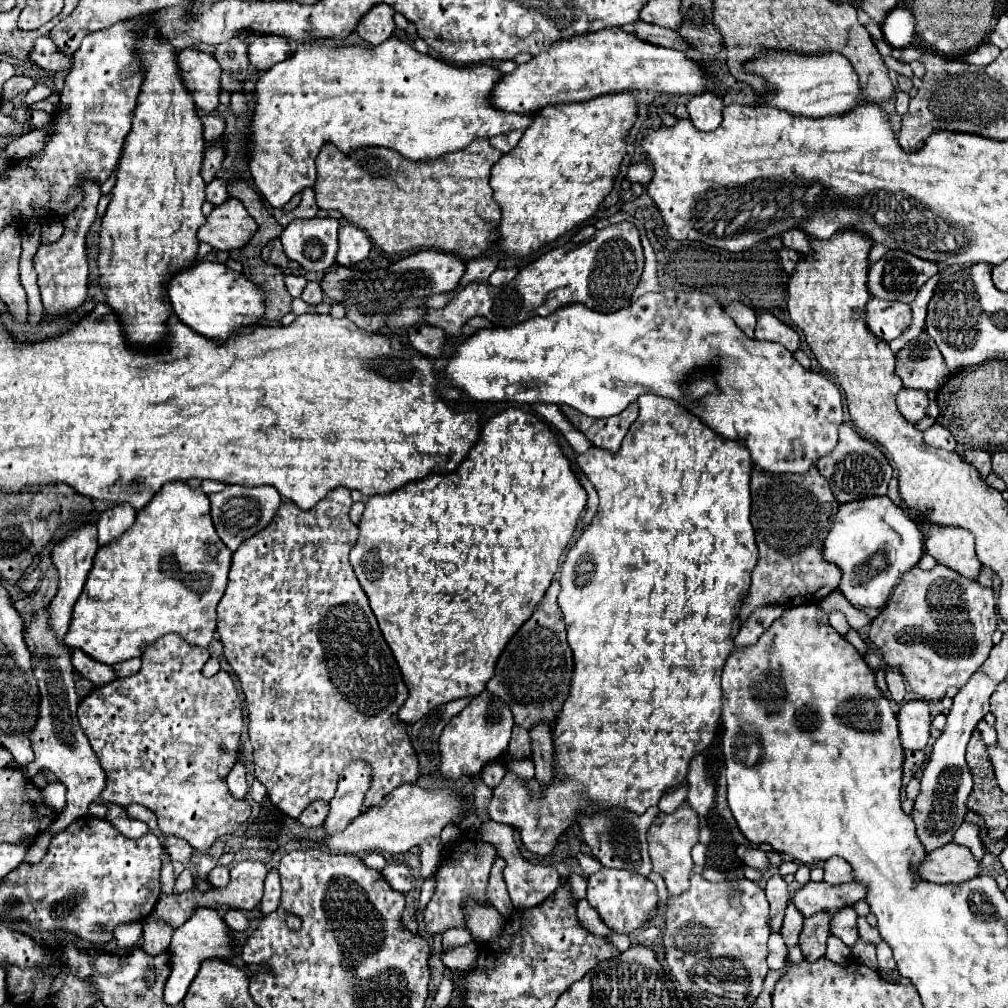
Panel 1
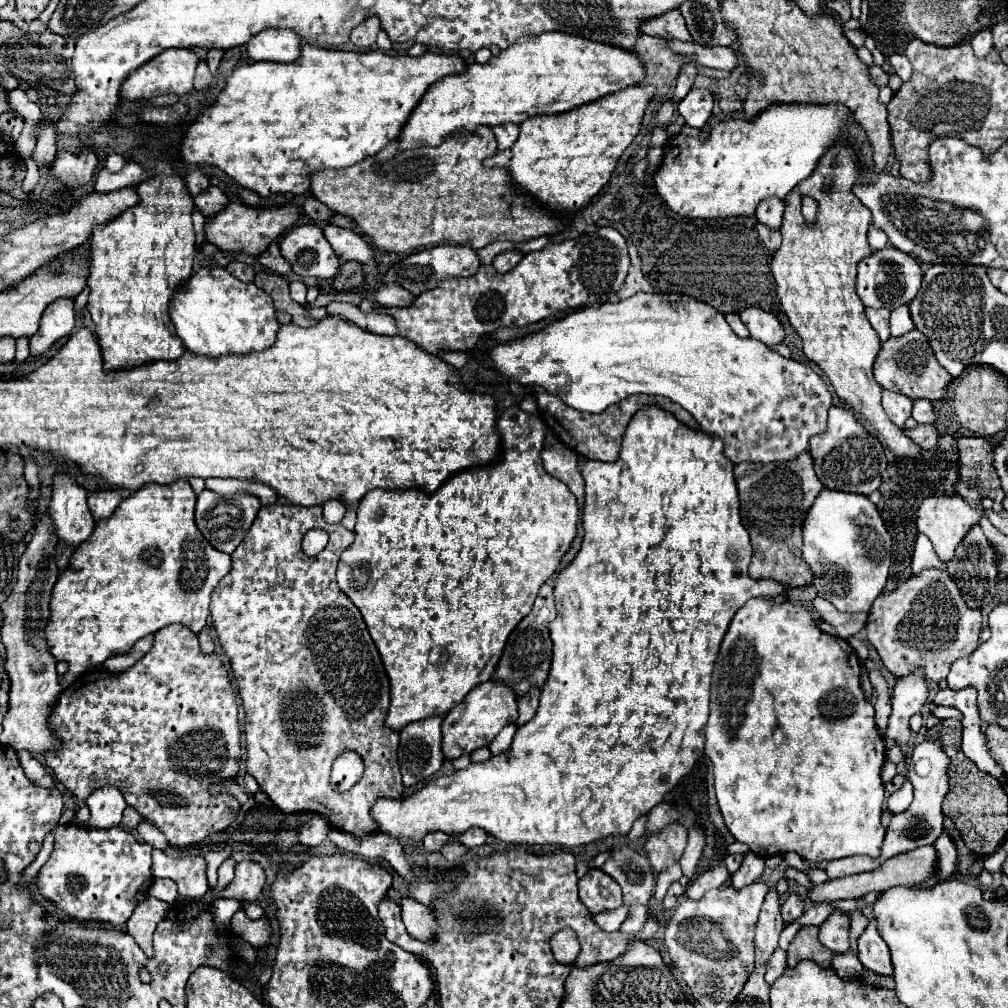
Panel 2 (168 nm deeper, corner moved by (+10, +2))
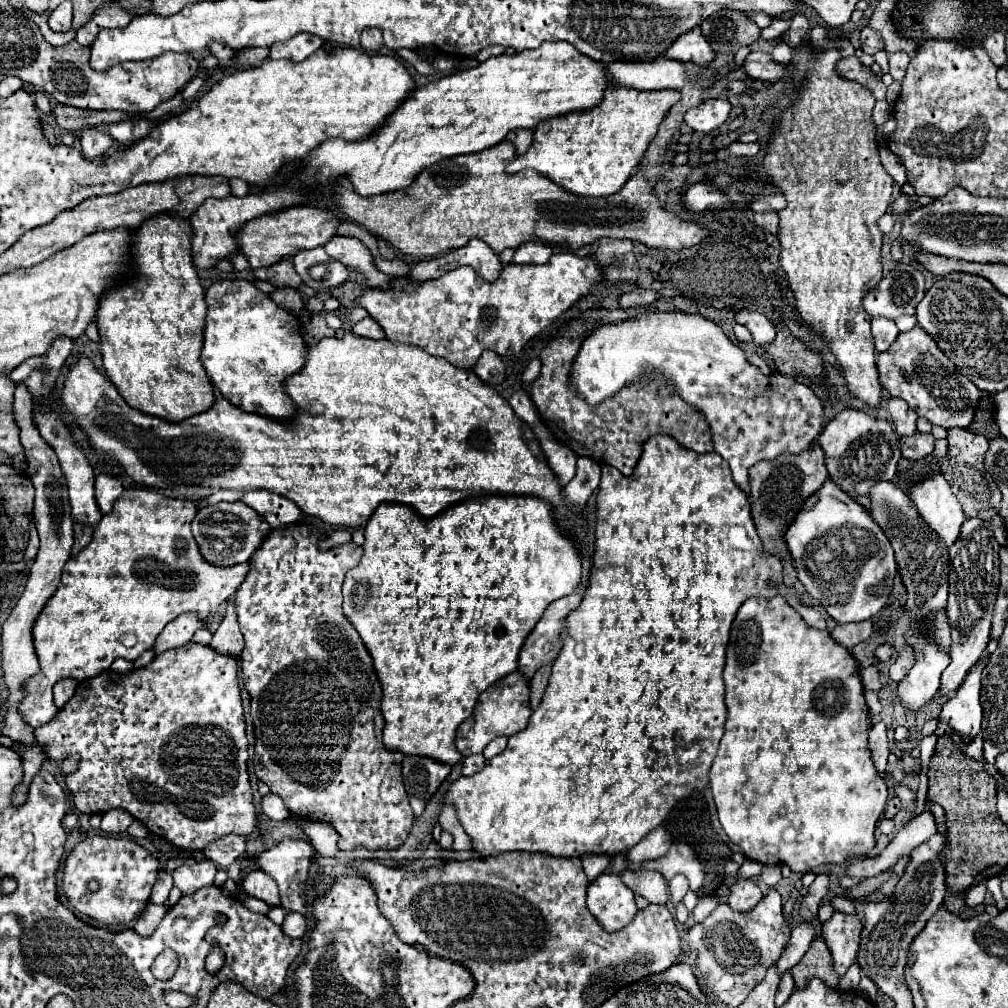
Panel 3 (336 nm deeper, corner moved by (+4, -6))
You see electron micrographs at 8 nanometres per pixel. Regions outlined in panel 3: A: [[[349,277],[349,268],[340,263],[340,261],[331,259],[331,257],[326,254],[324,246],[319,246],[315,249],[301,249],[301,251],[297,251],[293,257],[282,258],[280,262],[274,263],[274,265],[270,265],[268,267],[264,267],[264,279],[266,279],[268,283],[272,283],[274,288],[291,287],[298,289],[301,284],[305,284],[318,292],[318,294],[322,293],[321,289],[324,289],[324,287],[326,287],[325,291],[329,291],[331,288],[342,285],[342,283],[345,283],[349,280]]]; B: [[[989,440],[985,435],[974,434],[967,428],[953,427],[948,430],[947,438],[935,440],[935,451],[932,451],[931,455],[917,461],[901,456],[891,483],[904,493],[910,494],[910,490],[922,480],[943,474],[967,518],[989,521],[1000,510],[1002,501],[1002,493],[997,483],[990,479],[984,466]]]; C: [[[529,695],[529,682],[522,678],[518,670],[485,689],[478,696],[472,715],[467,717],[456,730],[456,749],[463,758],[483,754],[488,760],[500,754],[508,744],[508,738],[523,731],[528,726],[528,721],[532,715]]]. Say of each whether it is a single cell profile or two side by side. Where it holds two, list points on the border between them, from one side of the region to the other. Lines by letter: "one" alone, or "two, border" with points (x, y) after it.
A: two, border (291, 257), (290, 260), (293, 268), (303, 283)
B: two, border (947, 438), (948, 451), (947, 456), (940, 465), (941, 473)
C: two, border (507, 738), (504, 735), (497, 736), (483, 749), (483, 753)

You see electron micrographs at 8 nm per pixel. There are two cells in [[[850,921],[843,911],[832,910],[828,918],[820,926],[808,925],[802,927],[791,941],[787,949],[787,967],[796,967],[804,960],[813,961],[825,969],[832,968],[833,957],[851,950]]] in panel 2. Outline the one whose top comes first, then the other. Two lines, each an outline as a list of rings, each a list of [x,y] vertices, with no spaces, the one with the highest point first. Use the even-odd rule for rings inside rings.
[[[832,910],[819,926],[820,944],[835,955],[851,950],[850,921],[843,911]]]
[[[819,926],[802,927],[787,949],[787,967],[796,967],[804,960],[813,961],[825,969],[832,968],[834,954],[820,944]]]

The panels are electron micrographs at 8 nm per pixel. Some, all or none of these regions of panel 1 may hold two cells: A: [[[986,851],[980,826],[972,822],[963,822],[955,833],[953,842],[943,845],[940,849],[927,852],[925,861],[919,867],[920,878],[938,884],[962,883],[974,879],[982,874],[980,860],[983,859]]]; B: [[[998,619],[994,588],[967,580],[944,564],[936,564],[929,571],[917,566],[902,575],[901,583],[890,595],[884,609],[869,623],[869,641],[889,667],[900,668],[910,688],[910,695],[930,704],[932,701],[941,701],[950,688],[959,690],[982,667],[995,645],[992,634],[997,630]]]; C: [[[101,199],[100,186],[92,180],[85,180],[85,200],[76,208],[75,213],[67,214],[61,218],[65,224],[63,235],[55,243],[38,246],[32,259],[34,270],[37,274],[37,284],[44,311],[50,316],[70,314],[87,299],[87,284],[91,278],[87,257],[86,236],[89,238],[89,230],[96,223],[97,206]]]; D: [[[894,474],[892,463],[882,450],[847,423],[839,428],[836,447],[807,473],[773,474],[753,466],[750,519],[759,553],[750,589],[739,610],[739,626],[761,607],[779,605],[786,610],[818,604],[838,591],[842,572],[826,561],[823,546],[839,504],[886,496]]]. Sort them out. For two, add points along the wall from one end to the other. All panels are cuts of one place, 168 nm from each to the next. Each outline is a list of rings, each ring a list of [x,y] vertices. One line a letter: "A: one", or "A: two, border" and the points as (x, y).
A: two, border (953, 842), (965, 845), (979, 860)
B: one
C: one
D: two, border (815, 465), (818, 472), (827, 482), (838, 504)

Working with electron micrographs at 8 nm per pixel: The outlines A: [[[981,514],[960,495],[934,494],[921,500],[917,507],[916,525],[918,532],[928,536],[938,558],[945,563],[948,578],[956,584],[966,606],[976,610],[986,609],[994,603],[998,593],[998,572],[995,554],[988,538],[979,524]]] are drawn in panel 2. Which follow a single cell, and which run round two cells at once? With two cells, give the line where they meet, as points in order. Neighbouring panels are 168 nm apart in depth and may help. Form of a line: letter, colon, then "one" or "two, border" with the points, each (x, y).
A: two, border (978, 522), (963, 535), (947, 564)

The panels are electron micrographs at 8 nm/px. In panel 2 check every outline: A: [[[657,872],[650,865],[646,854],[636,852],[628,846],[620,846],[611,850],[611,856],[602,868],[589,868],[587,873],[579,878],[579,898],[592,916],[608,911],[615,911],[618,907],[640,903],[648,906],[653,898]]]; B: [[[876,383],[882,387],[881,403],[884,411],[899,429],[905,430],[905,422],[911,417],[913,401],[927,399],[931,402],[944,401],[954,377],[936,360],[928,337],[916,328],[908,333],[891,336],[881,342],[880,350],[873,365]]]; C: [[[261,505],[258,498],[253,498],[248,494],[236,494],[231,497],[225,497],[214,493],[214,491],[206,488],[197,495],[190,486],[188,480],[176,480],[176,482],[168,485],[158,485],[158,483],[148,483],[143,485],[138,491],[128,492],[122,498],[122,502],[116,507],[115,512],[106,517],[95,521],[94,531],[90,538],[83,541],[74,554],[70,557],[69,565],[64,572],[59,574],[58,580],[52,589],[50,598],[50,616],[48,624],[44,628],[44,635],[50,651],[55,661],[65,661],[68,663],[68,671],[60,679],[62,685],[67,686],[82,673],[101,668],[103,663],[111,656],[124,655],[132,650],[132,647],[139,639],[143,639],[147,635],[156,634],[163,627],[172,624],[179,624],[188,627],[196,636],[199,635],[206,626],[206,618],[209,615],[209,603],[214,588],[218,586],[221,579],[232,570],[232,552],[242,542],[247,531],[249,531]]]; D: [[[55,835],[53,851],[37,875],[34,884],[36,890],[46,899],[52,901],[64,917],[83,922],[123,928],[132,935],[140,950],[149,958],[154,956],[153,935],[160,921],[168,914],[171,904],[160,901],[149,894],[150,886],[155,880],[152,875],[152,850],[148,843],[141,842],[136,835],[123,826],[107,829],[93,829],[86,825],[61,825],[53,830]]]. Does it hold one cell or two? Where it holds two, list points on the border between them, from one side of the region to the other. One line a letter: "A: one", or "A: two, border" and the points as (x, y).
A: two, border (600, 868), (620, 887), (622, 900), (625, 903)
B: two, border (883, 390), (901, 392), (912, 402)
C: two, border (197, 495), (193, 511), (193, 521), (196, 528), (215, 548), (230, 554)
D: two, border (148, 893), (132, 911), (123, 927)

